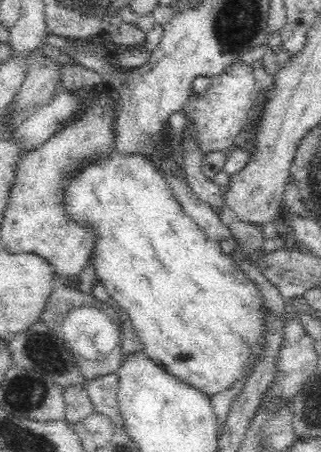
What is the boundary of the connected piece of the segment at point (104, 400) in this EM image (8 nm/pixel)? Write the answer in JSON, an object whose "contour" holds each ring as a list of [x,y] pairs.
{"contour":[[[117,373],[106,374],[85,384],[95,413],[105,415],[118,429],[124,428],[124,420],[118,407]]]}

